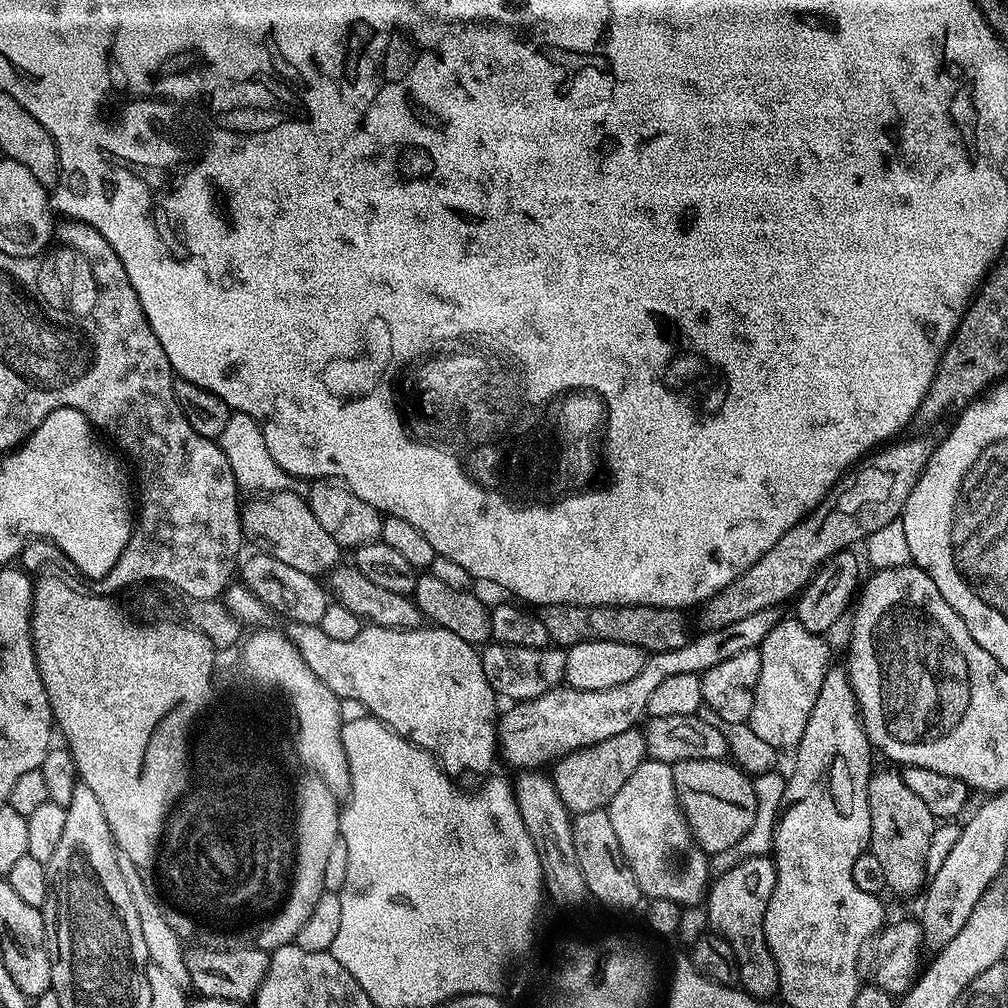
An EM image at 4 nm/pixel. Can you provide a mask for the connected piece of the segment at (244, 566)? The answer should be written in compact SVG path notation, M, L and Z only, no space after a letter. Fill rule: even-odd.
M257 551L252 555L256 556L243 557L238 568L238 576L260 599L261 605L265 609L273 608L278 615L285 616L292 624L319 625L322 613L330 603L327 587L317 577L302 574L302 570L294 570L294 566L286 566L286 562L278 562L278 558L269 556L266 552Z

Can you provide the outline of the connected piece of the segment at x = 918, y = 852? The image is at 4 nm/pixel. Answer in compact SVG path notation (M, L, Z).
M880 772L873 775L868 783L868 801L870 802L870 855L878 858L884 871L884 883L893 888L900 896L908 896L911 892L919 893L929 879L928 855L930 854L930 838L934 838L934 830L938 821L930 809L912 793L903 775L897 772Z

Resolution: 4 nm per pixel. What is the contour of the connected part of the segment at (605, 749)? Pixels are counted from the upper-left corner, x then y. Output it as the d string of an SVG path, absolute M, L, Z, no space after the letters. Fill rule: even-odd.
M631 728L614 738L606 738L606 742L591 744L561 756L551 769L553 772L550 772L550 779L558 792L558 798L562 800L569 813L607 809L614 794L622 790L626 778L634 774L634 770L644 759L644 735L636 728Z

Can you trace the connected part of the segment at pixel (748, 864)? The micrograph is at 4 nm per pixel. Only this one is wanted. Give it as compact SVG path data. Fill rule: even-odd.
M771 855L741 859L733 868L723 869L721 876L711 881L706 892L706 924L734 950L740 971L739 987L755 1000L772 1000L780 991L778 966L770 954L764 937L766 906L772 897L776 881L776 866Z

